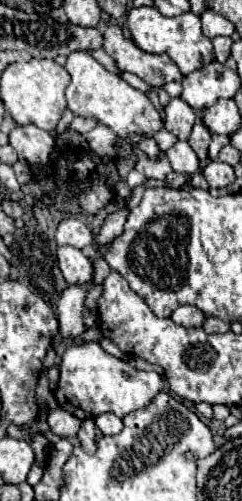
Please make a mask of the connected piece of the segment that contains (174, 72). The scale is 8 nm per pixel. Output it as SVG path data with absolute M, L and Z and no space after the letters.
M110 25L104 33L102 49L116 61L116 67L138 75L148 85L162 87L170 81L182 81L182 73L176 63L166 55L154 55L138 49L130 39L122 37L118 25Z

